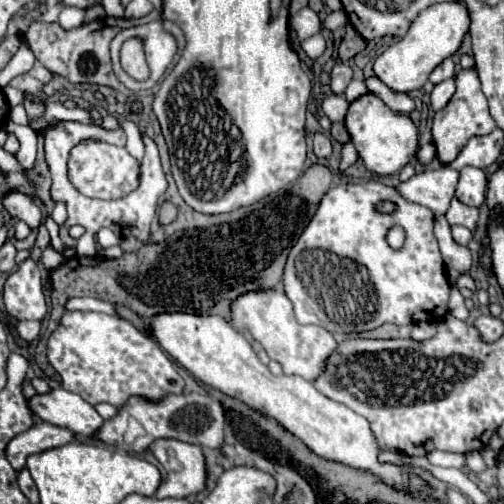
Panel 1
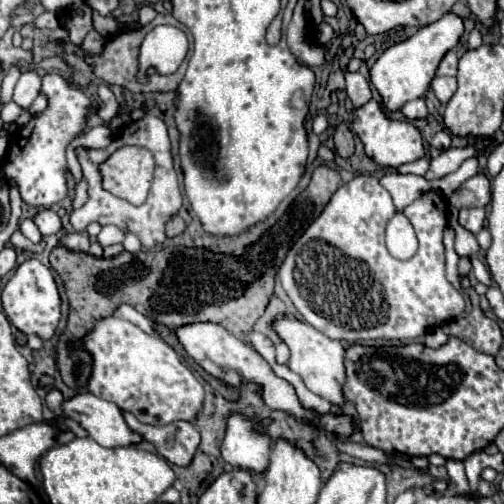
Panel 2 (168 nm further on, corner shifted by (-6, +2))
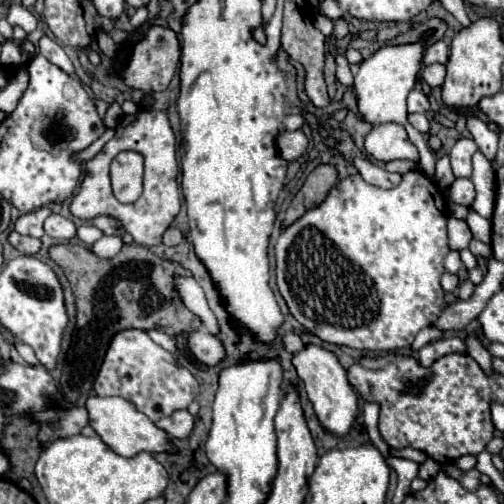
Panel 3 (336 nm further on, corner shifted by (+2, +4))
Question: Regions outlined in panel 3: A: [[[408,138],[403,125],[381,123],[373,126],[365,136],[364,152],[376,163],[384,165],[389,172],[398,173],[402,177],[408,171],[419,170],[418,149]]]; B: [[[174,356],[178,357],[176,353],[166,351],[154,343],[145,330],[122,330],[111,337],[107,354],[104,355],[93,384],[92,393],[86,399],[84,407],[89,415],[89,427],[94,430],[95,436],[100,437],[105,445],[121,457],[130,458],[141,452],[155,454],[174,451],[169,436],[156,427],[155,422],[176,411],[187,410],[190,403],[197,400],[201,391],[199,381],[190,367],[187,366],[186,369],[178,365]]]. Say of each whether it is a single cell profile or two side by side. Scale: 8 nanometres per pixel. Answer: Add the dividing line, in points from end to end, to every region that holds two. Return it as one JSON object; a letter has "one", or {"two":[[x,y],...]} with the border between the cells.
{"A":{"two":[[417,164],[412,160],[395,159],[390,160],[384,165]]},"B":{"two":[[92,393],[94,392],[100,396],[121,396],[154,422]]}}

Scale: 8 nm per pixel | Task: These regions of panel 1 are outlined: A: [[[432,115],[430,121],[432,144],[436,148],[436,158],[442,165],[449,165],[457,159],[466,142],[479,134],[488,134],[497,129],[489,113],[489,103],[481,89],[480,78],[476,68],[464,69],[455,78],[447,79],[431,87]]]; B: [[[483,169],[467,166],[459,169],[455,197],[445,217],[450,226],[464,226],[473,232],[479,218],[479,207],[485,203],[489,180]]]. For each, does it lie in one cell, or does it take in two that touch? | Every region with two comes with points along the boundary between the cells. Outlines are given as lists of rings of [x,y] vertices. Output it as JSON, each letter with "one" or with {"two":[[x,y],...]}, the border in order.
{"A":{"two":[[455,78],[453,95],[442,108],[432,113]]},"B":{"two":[[455,197],[466,204],[477,208]]}}

